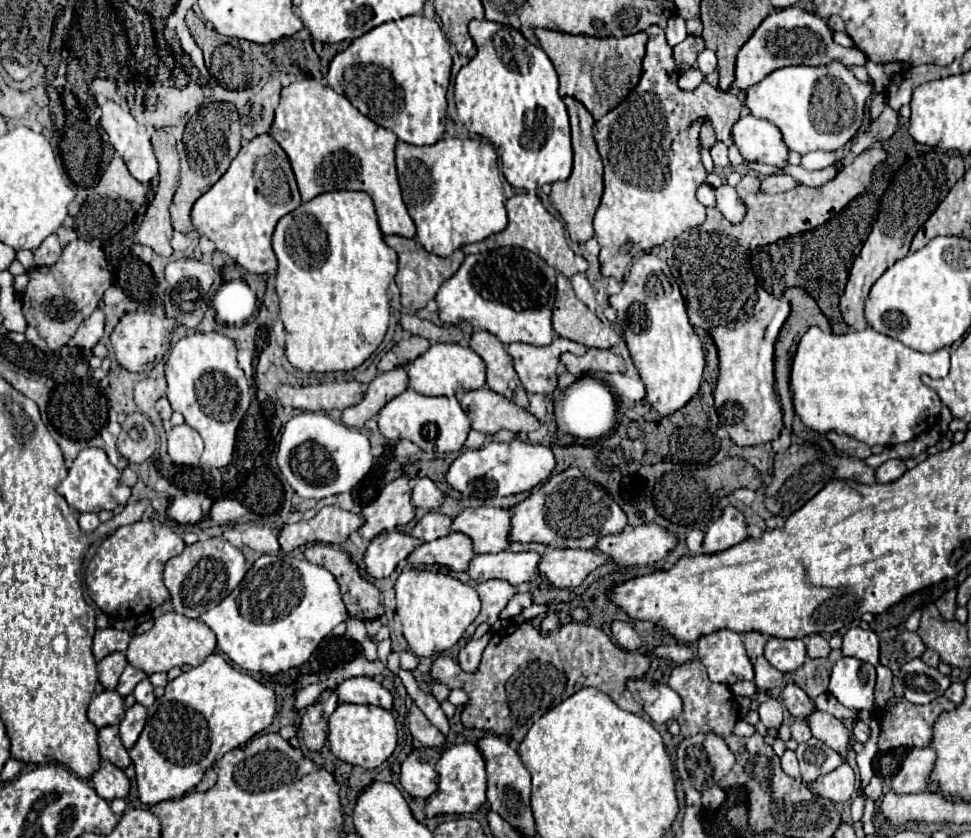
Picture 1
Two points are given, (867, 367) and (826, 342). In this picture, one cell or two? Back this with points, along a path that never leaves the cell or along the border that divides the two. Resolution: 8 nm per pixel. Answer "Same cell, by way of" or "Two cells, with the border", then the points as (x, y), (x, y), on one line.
Same cell, by way of (867, 365)

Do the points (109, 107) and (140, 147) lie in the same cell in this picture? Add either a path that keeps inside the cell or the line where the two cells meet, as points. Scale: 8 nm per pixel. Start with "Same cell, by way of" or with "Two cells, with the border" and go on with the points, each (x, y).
Same cell, by way of (116, 126)

